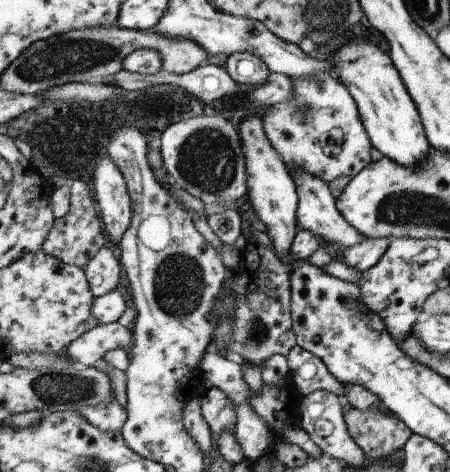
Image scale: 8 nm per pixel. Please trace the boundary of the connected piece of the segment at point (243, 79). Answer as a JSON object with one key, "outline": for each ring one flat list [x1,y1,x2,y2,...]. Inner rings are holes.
{"outline":[[251,52,231,55,226,60,225,68,235,82,244,86,251,84,255,89,266,83,273,73,263,58]]}

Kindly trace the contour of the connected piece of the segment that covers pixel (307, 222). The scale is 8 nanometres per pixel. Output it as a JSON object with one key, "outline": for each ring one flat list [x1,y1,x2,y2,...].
{"outline":[[291,169,297,185,297,227,308,230,312,235,318,236,327,242,335,242,343,248,355,246,365,238,355,230,338,211,337,200,334,200,327,189,327,183,319,177,304,173,300,169]]}

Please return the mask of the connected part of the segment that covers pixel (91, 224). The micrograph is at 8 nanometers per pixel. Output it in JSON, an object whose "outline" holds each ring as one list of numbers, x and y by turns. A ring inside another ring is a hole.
{"outline":[[77,180,72,184,72,200,69,212,63,218,57,218,50,236,42,251,50,256,58,257,59,260,65,261,66,264,76,265,85,269,91,258,99,254,99,250,107,244,103,226,99,229,99,212,97,212,98,203,95,202,91,194,91,186,83,180]]}

